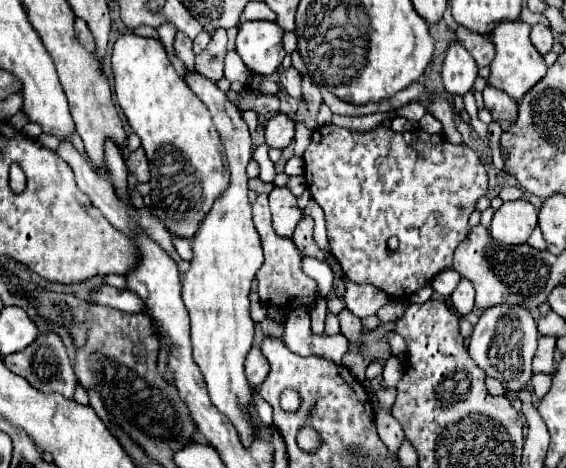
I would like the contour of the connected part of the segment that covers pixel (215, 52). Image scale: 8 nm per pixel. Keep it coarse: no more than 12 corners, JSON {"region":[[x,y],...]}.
{"region":[[216,31],[196,71],[210,81],[224,77],[226,31]]}

